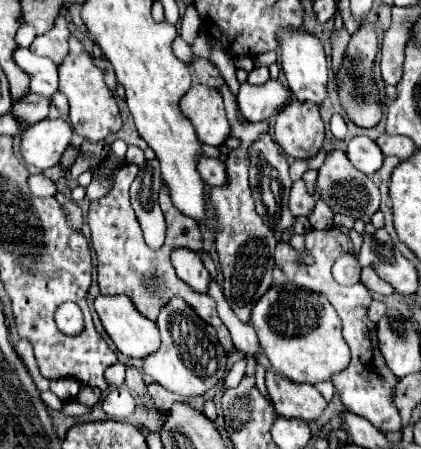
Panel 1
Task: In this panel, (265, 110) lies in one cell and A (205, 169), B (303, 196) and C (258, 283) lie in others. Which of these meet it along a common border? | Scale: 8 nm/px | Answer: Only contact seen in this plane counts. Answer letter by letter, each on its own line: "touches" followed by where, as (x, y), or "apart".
A: apart
B: apart
C: touches (256, 121)

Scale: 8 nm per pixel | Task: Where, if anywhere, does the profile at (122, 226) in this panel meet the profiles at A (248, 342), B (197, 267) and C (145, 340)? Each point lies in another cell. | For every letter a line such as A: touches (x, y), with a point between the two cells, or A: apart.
A: touches (222, 321)
B: touches (176, 271)
C: touches (131, 303)

